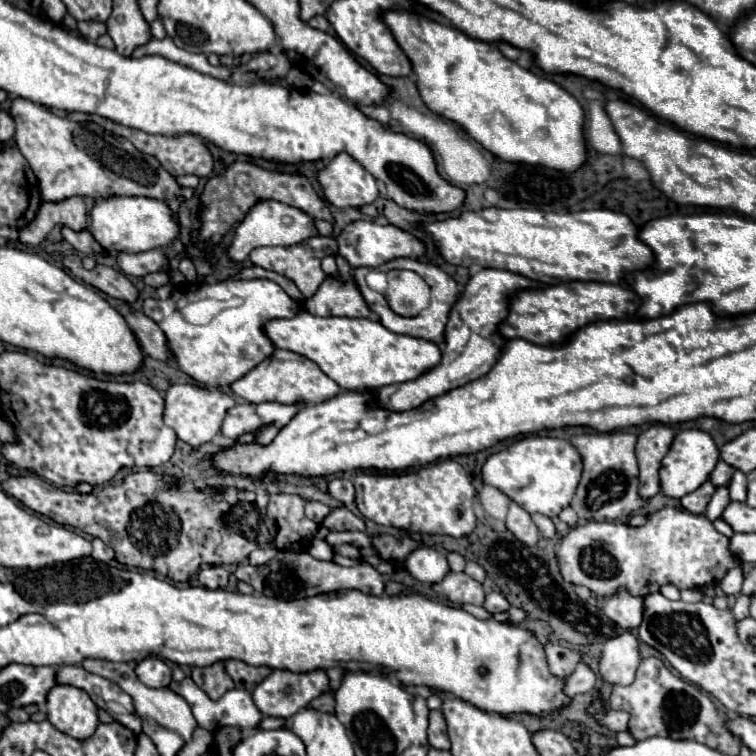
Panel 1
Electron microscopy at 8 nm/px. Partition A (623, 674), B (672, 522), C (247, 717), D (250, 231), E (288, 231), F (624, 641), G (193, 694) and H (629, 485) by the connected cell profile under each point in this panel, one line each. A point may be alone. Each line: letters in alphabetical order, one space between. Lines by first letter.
A F
B
C G
D E
H

